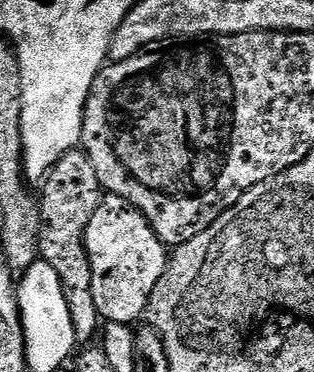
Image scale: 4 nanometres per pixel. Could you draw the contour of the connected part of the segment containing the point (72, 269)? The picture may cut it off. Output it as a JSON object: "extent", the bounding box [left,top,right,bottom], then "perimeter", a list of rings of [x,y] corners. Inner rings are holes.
{"extent":[39,147,103,343],"perimeter":[[[78,147],[64,153],[49,170],[44,181],[41,197],[39,193],[39,257],[49,269],[53,269],[59,275],[71,323],[74,324],[74,335],[78,342],[83,343],[96,335],[97,325],[99,326],[95,295],[91,287],[89,256],[85,254],[85,232],[87,223],[91,223],[91,215],[95,215],[95,207],[99,207],[103,196],[101,180],[99,175],[95,175],[95,167],[89,154],[84,148]]]}

